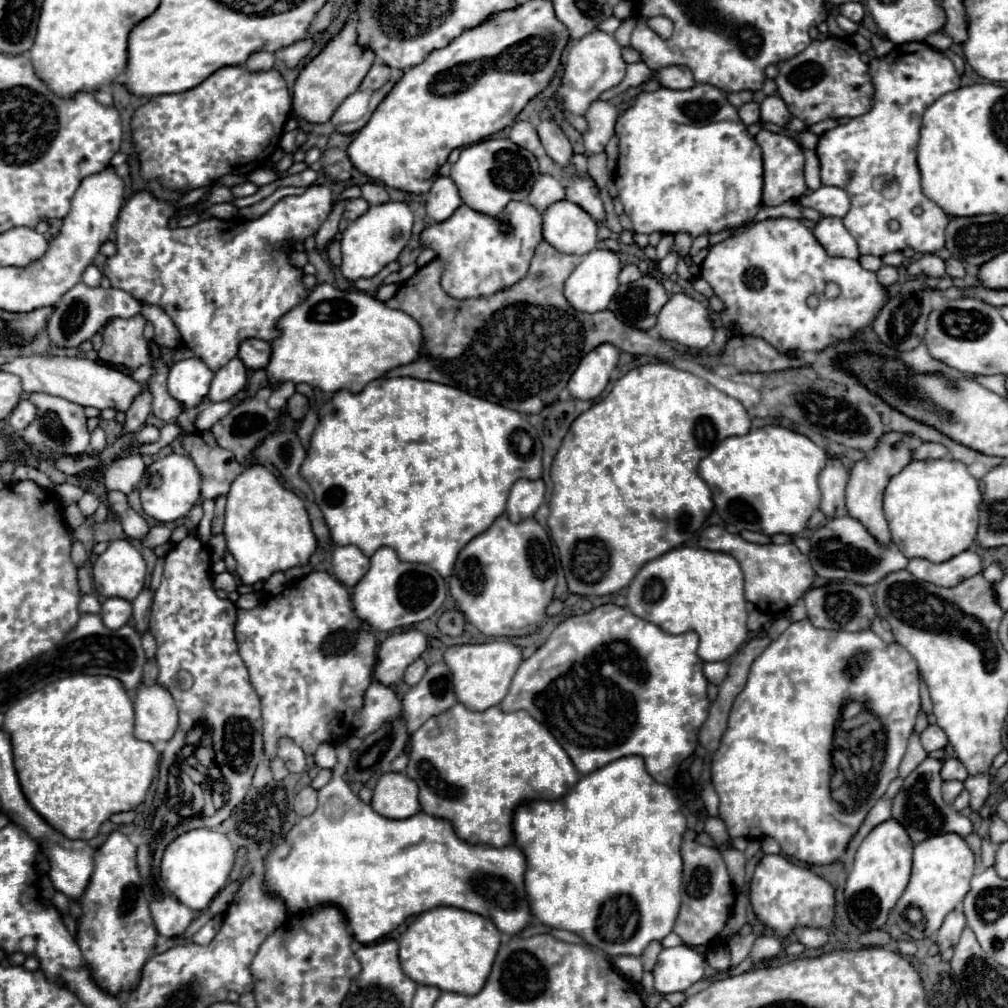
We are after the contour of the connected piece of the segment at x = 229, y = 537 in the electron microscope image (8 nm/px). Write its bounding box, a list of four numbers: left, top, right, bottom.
[224,465,318,585]

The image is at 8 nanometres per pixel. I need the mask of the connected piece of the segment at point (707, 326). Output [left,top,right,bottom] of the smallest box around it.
[654,293,714,349]

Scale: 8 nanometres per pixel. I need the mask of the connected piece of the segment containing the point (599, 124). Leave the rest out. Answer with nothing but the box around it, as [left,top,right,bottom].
[584,101,620,155]

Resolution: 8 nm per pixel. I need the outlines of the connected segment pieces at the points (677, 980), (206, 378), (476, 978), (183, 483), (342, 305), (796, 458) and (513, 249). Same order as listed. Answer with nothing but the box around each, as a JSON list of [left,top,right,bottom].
[[654,945,706,993],[168,359,214,407],[400,907,500,993],[140,453,200,523],[266,283,424,393],[698,425,826,535],[420,201,542,299]]

